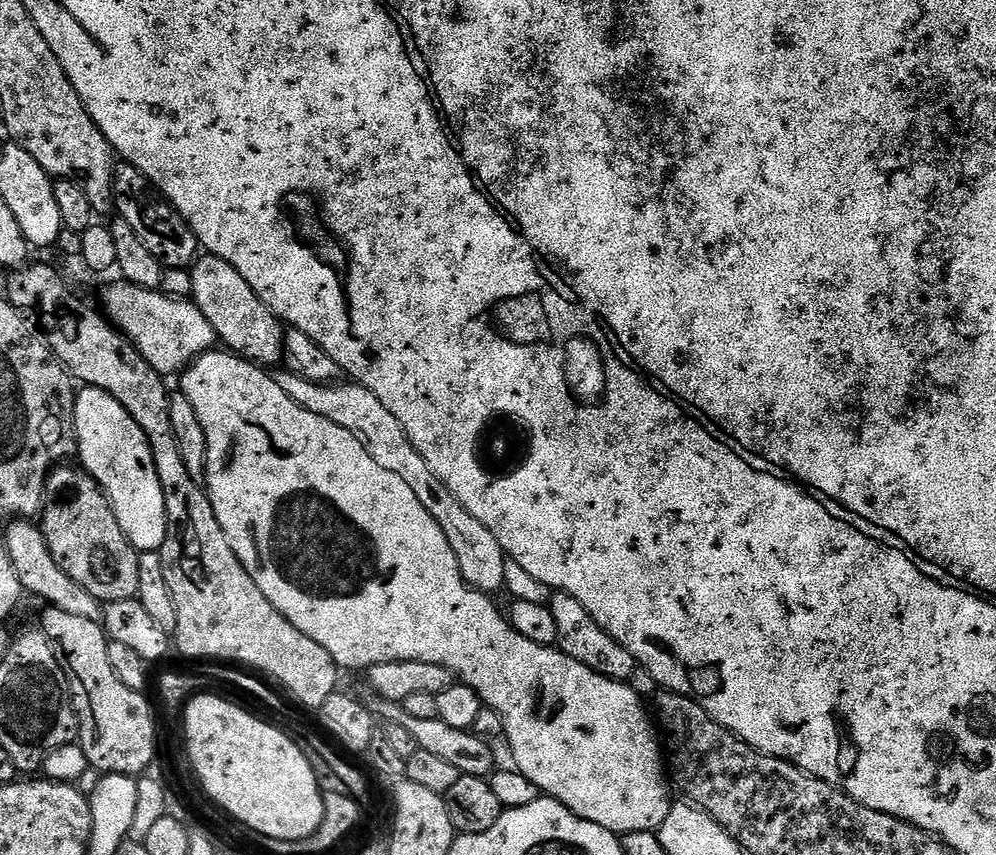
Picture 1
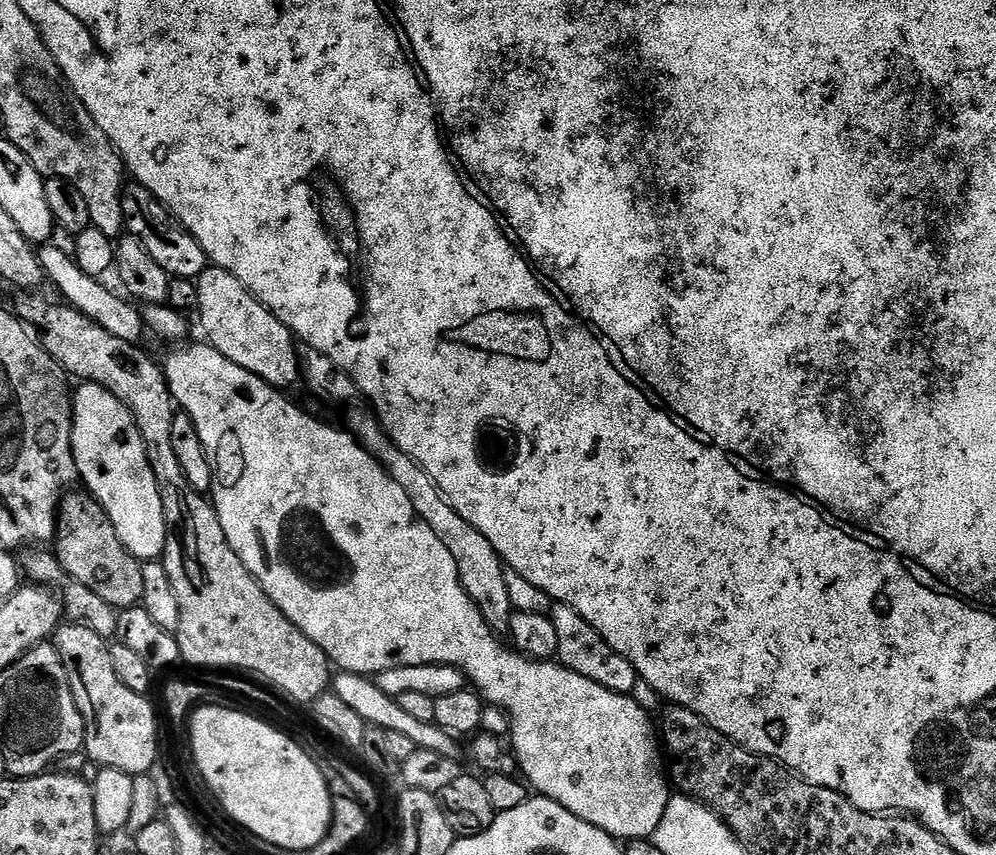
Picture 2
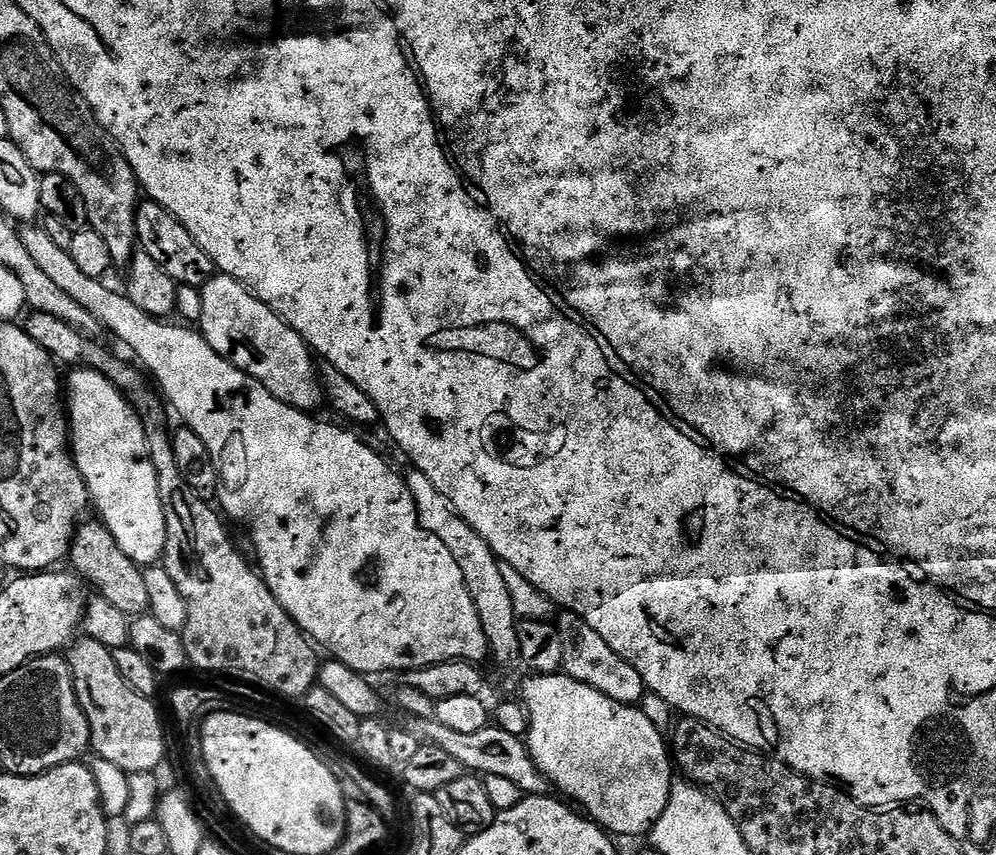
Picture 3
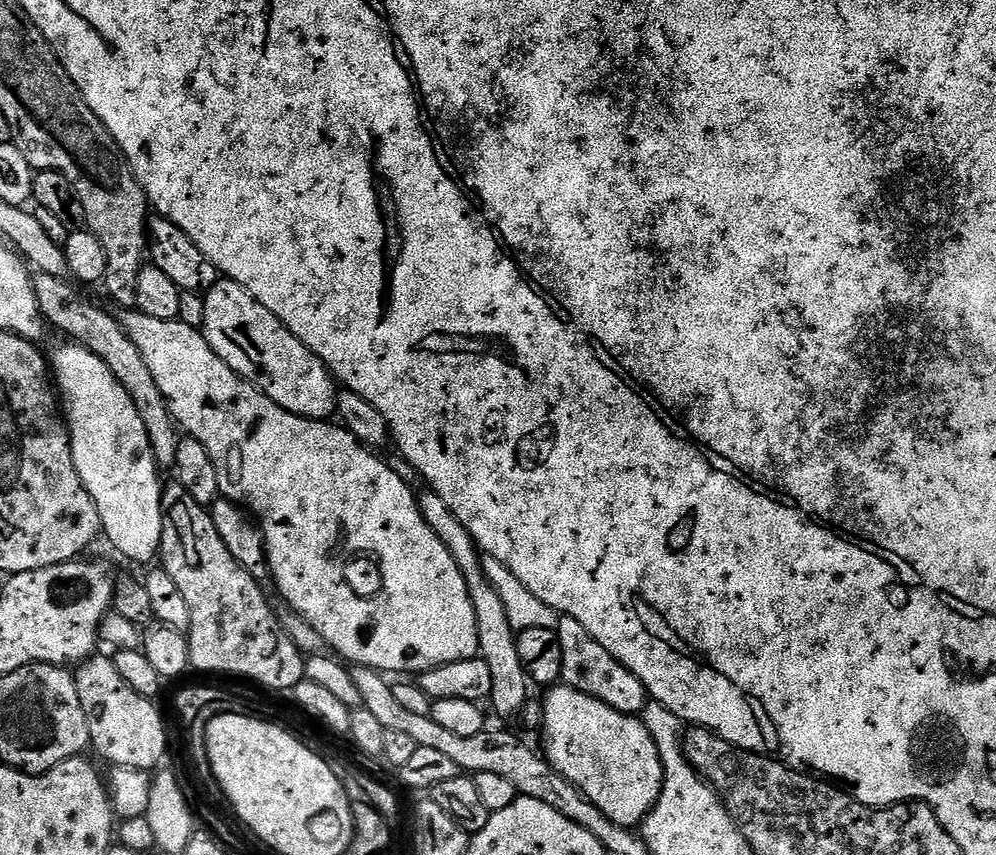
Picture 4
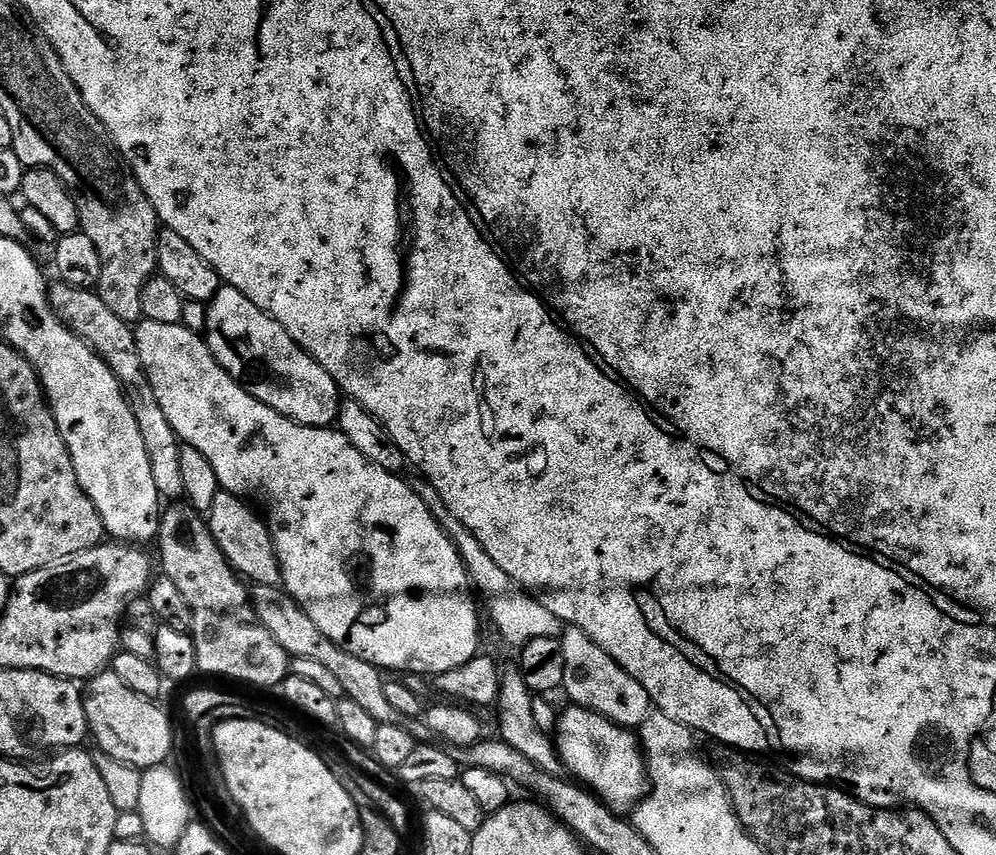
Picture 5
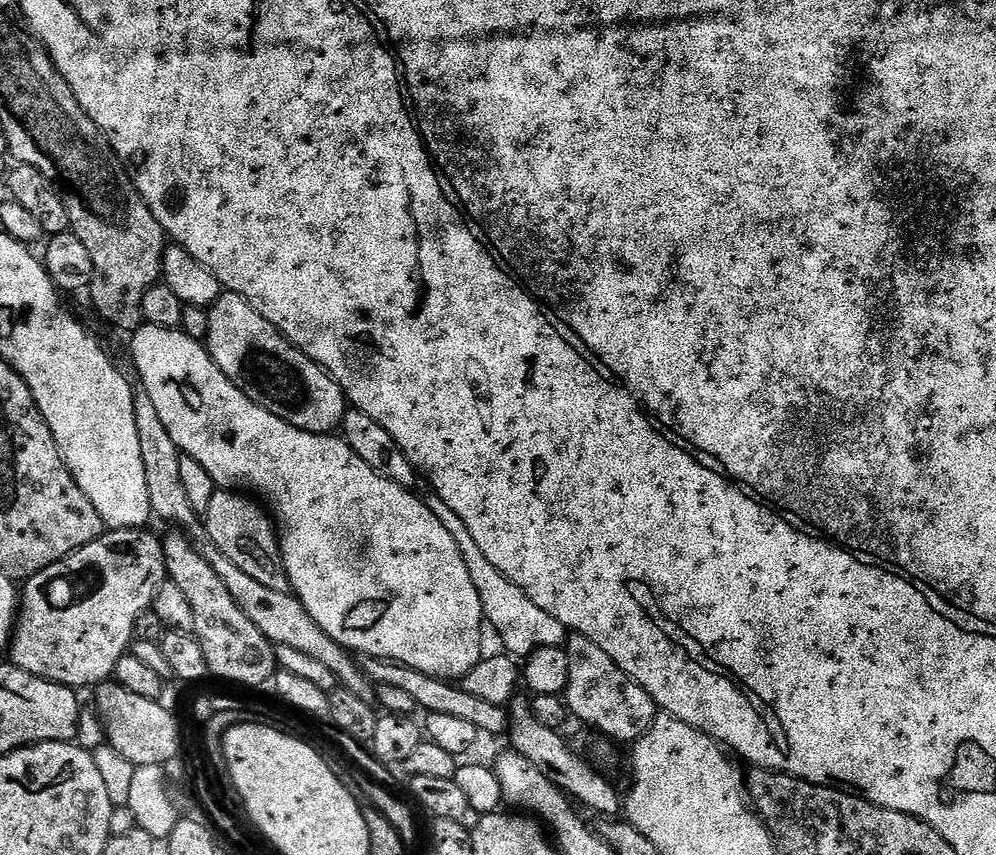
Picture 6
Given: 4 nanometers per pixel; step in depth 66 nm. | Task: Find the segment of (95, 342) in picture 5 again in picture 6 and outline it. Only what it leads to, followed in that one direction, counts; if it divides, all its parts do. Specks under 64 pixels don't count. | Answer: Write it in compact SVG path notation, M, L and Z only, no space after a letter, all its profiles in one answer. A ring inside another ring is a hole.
M143 392L134 395L134 418L138 426L138 446L142 446L142 466L146 466L146 490L150 490L150 506L153 517L158 521L165 520L177 529L192 534L197 527L201 527L201 517L190 506L186 498L186 490L182 487L180 473L180 447L170 438L170 430L162 426L162 418L158 418L158 410L154 410L154 402Z

